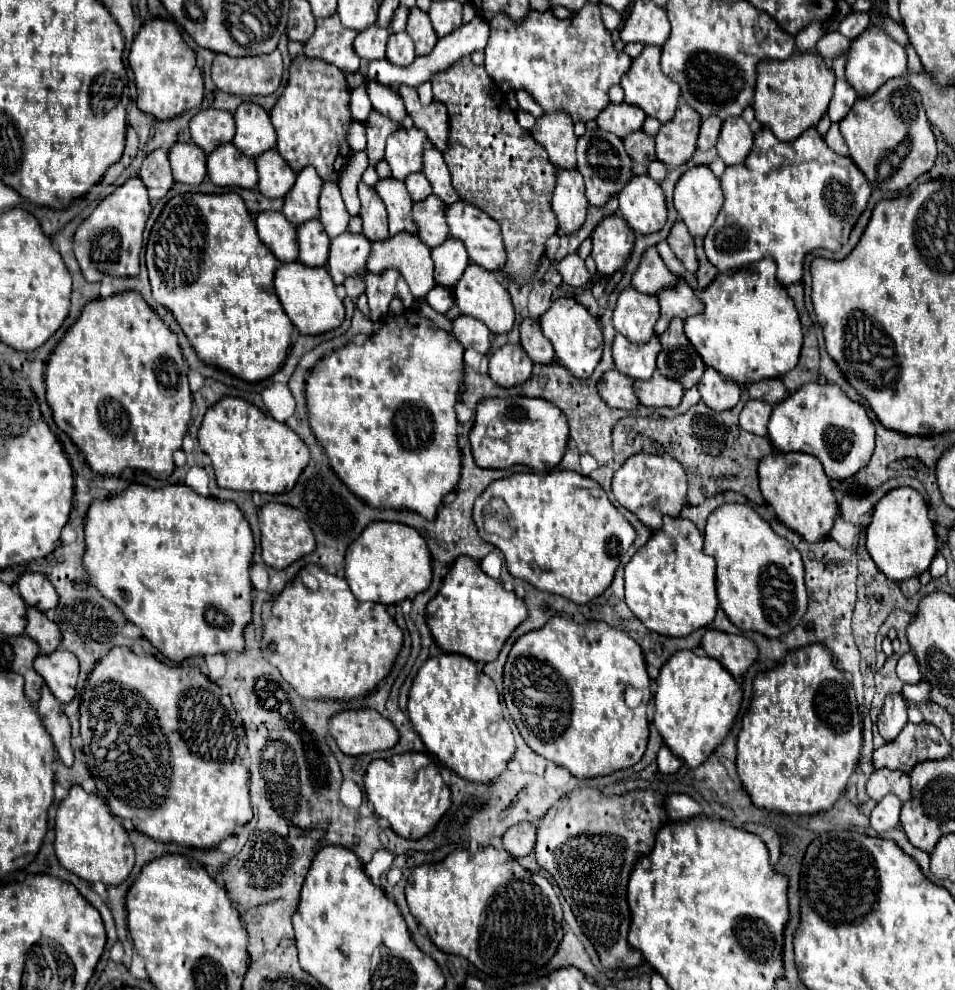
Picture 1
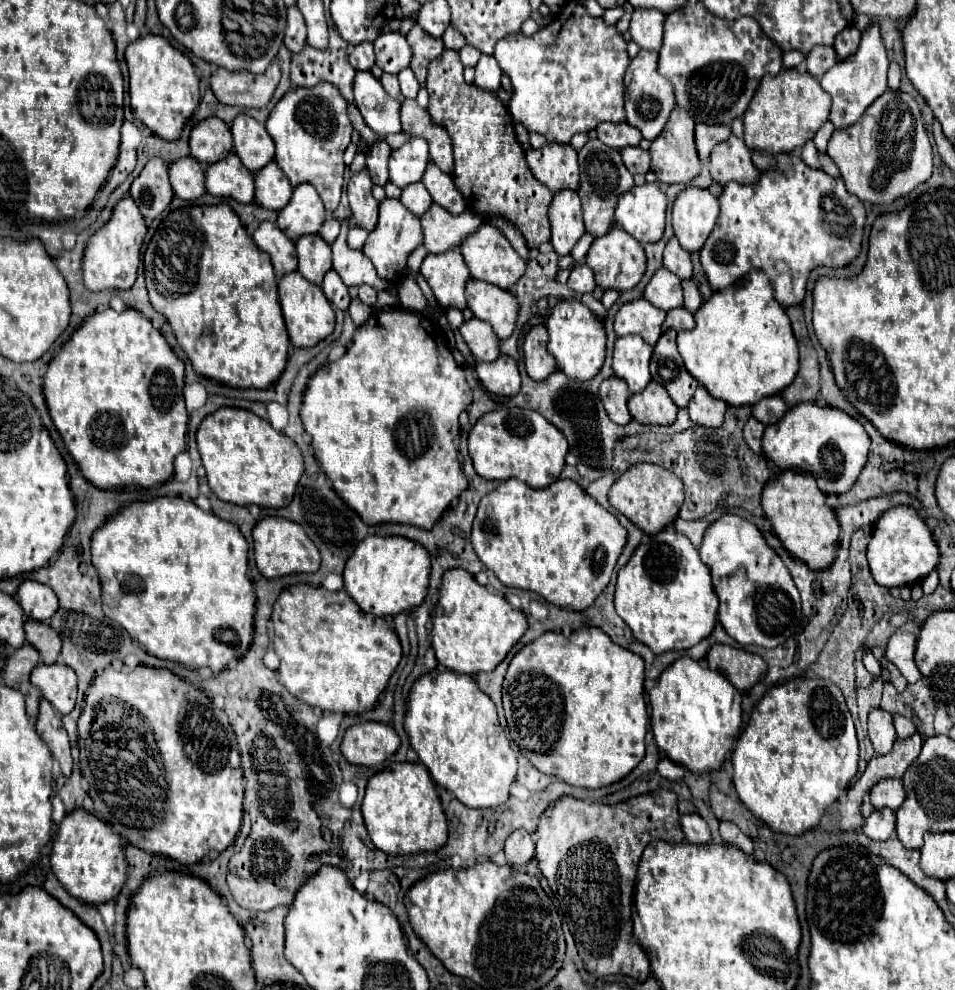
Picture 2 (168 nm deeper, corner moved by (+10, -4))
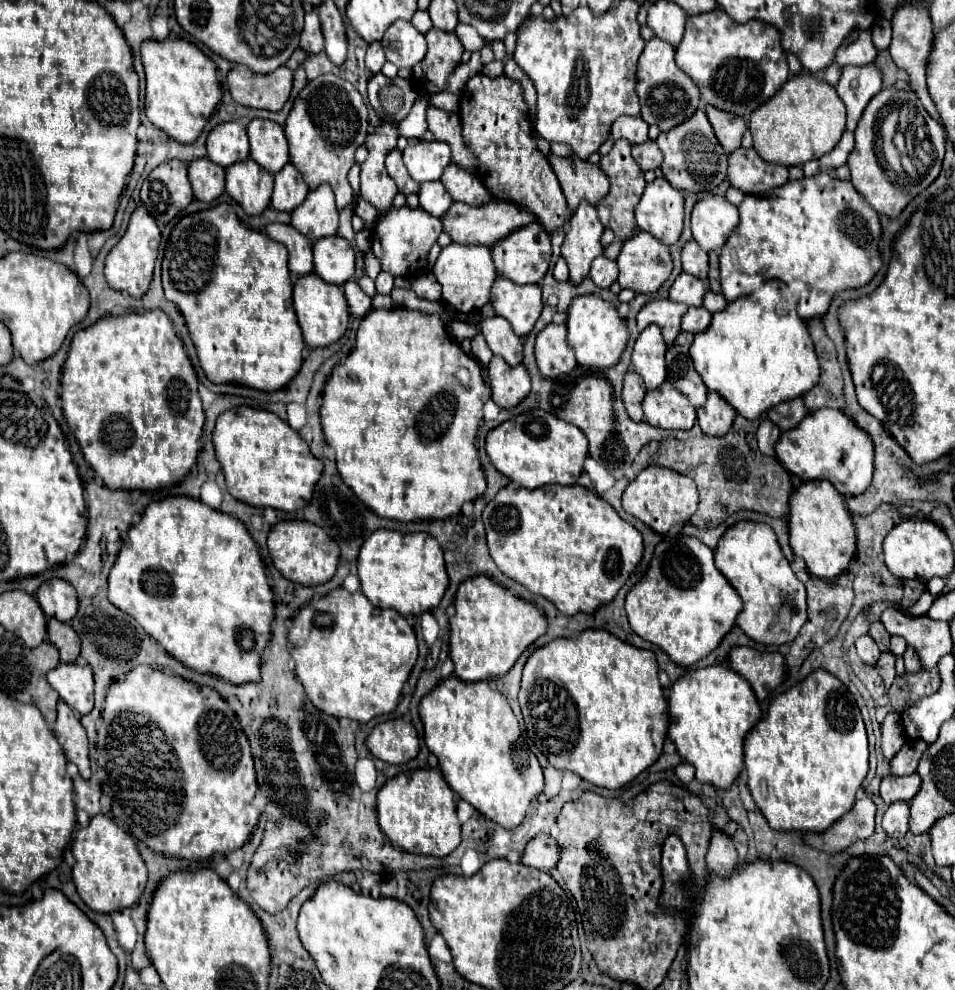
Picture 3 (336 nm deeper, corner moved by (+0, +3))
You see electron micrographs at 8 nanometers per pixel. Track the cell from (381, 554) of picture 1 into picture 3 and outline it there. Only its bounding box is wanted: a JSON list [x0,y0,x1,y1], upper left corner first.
[358,529,448,615]

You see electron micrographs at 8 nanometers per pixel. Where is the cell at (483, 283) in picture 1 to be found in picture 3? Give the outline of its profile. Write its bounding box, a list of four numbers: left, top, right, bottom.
[492,277,542,337]

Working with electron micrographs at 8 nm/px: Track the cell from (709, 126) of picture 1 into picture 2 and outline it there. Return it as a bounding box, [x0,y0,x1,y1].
[696,124,730,162]

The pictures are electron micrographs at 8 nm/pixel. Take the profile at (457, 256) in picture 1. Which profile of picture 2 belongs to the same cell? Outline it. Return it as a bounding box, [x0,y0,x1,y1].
[420,248,470,308]

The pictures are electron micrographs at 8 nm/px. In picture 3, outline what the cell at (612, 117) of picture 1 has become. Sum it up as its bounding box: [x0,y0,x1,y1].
[612,117,648,143]

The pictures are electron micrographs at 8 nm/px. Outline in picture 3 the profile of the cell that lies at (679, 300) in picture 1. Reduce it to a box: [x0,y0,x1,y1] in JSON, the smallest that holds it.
[682,307,710,333]

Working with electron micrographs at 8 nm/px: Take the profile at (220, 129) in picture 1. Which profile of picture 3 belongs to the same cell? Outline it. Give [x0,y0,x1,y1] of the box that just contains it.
[206,123,250,167]

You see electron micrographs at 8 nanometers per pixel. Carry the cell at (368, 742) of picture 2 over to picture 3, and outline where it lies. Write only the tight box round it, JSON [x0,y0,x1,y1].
[366,719,420,765]

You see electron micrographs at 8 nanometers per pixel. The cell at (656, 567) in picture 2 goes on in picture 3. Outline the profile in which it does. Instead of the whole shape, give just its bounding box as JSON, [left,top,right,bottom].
[626,535,740,667]

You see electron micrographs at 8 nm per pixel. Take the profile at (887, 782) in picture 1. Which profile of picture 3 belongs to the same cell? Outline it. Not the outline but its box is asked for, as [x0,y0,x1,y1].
[880,773,920,803]

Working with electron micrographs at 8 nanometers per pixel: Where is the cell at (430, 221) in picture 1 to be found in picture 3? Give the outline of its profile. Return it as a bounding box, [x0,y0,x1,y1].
[442,201,536,247]

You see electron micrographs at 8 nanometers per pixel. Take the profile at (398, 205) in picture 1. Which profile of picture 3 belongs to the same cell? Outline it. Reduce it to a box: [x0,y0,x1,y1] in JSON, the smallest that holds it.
[372,209,442,277]

